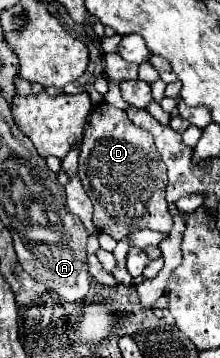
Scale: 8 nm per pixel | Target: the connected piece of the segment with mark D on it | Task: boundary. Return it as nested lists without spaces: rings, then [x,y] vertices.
[[[99,103],[93,107],[91,125],[87,125],[85,139],[81,143],[79,177],[81,177],[81,183],[83,183],[89,199],[95,205],[93,223],[99,231],[111,235],[117,241],[123,239],[125,233],[139,231],[139,229],[155,229],[155,231],[163,231],[163,233],[171,231],[173,219],[169,213],[169,205],[165,201],[167,169],[163,167],[163,161],[159,159],[159,153],[153,145],[153,135],[149,131],[135,127],[127,119],[125,111],[121,111],[109,103]]]

